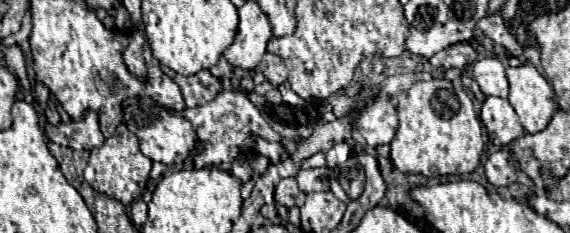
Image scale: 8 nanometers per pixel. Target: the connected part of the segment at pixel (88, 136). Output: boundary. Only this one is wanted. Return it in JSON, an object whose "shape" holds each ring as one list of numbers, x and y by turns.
{"shape":[[88,110,80,122,60,122,60,124,46,124,44,128,48,140,60,146,70,146,74,150,90,150,104,142,104,136,98,126,98,114]]}

